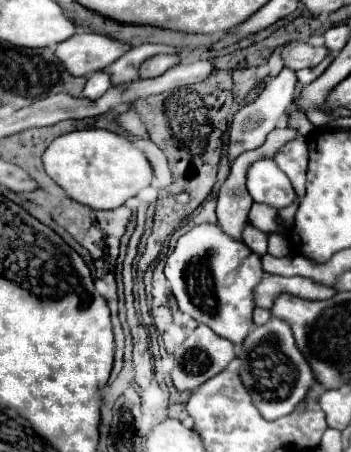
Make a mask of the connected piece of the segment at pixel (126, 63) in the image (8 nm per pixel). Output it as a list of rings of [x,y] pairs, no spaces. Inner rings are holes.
[[[142,44],[142,46],[136,46],[132,48],[128,54],[124,54],[124,58],[118,58],[110,68],[108,72],[112,74],[112,86],[116,82],[128,82],[132,78],[138,78],[136,70],[140,66],[140,62],[144,58],[150,58],[152,54],[172,54],[172,48],[170,46],[162,46],[162,44]]]

